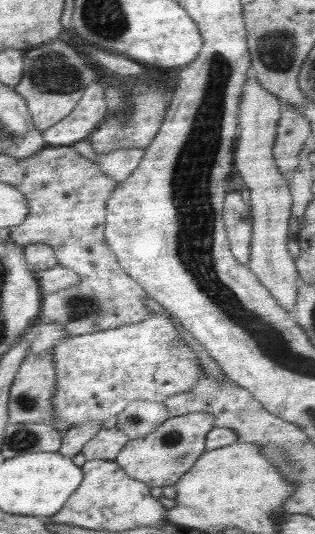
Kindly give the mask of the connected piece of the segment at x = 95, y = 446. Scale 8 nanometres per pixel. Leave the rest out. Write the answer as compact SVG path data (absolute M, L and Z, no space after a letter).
M117 427L100 429L82 448L87 460L114 460L118 452L131 440Z

